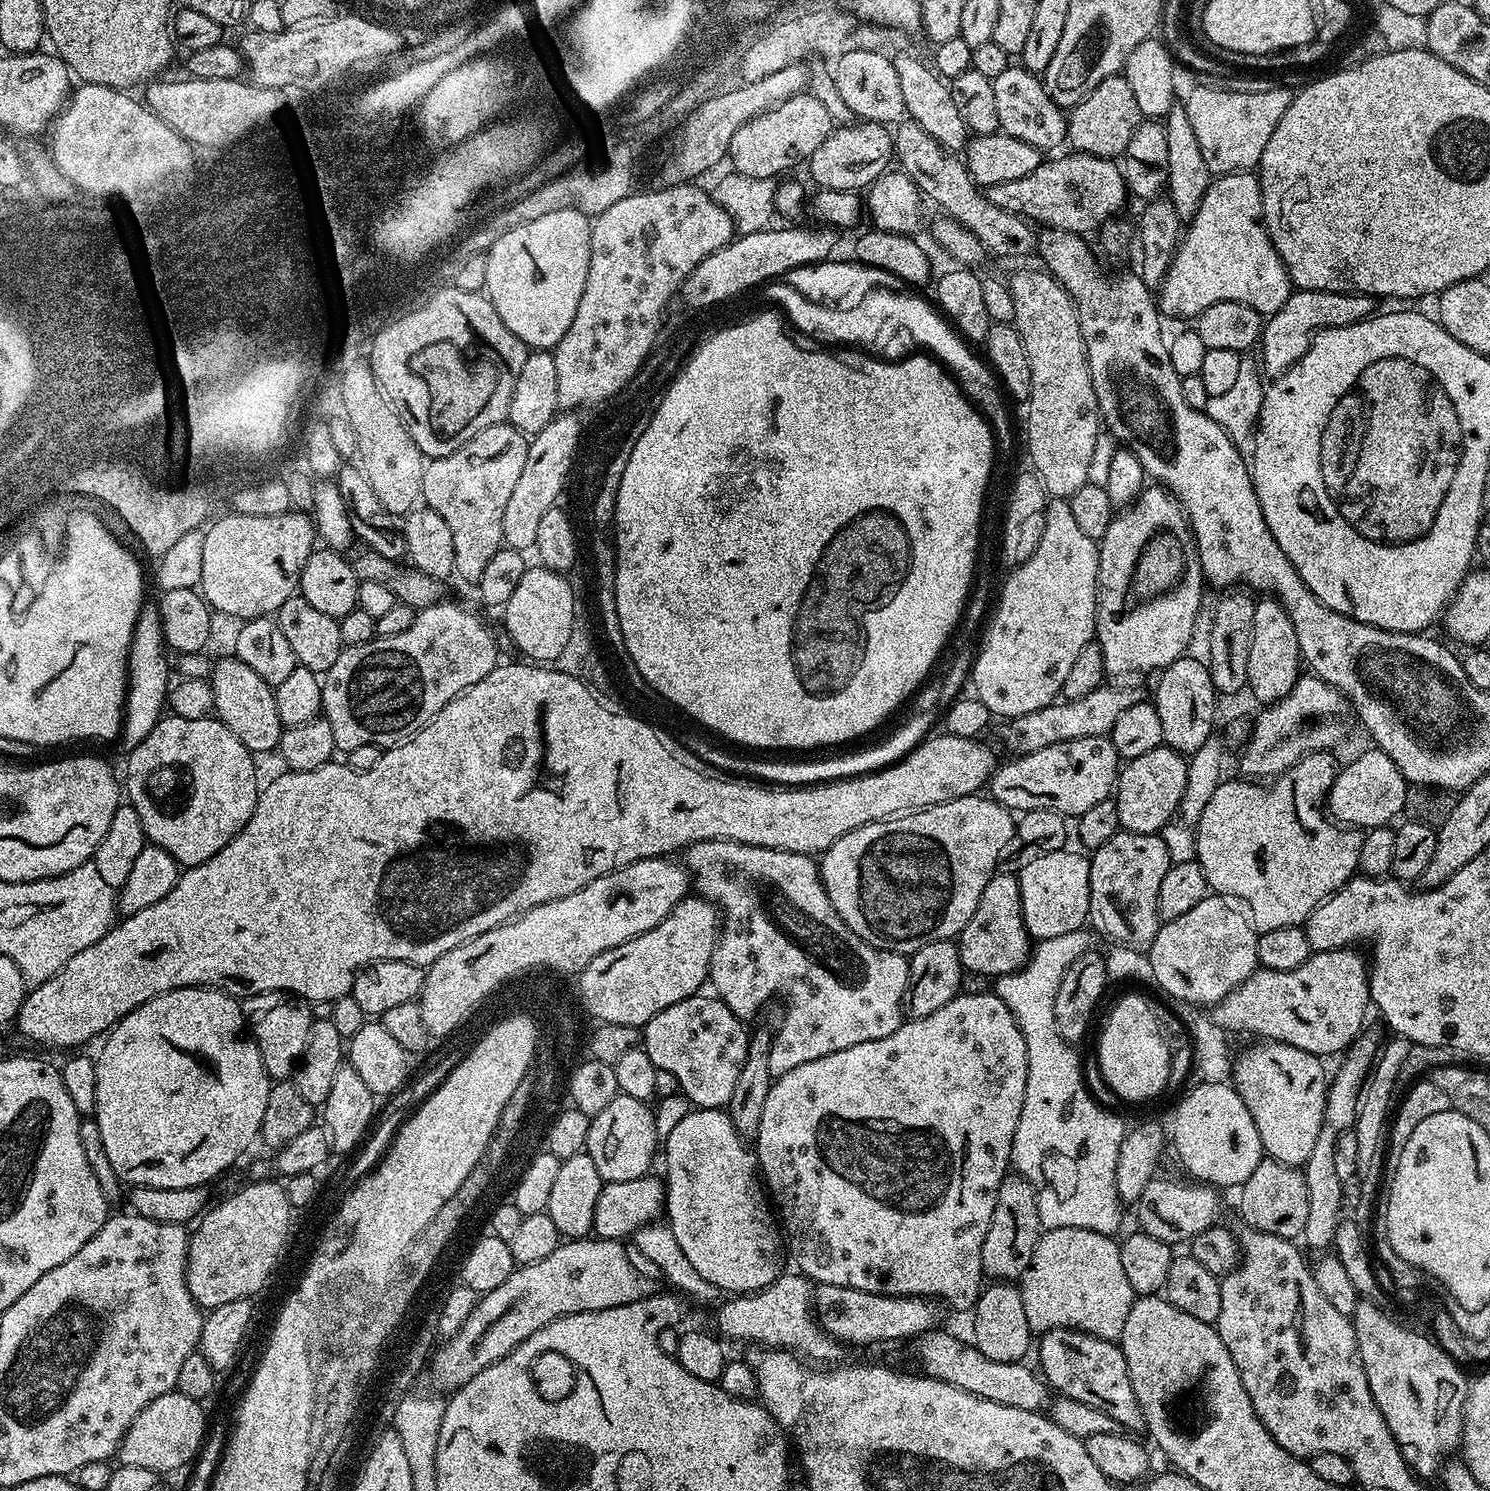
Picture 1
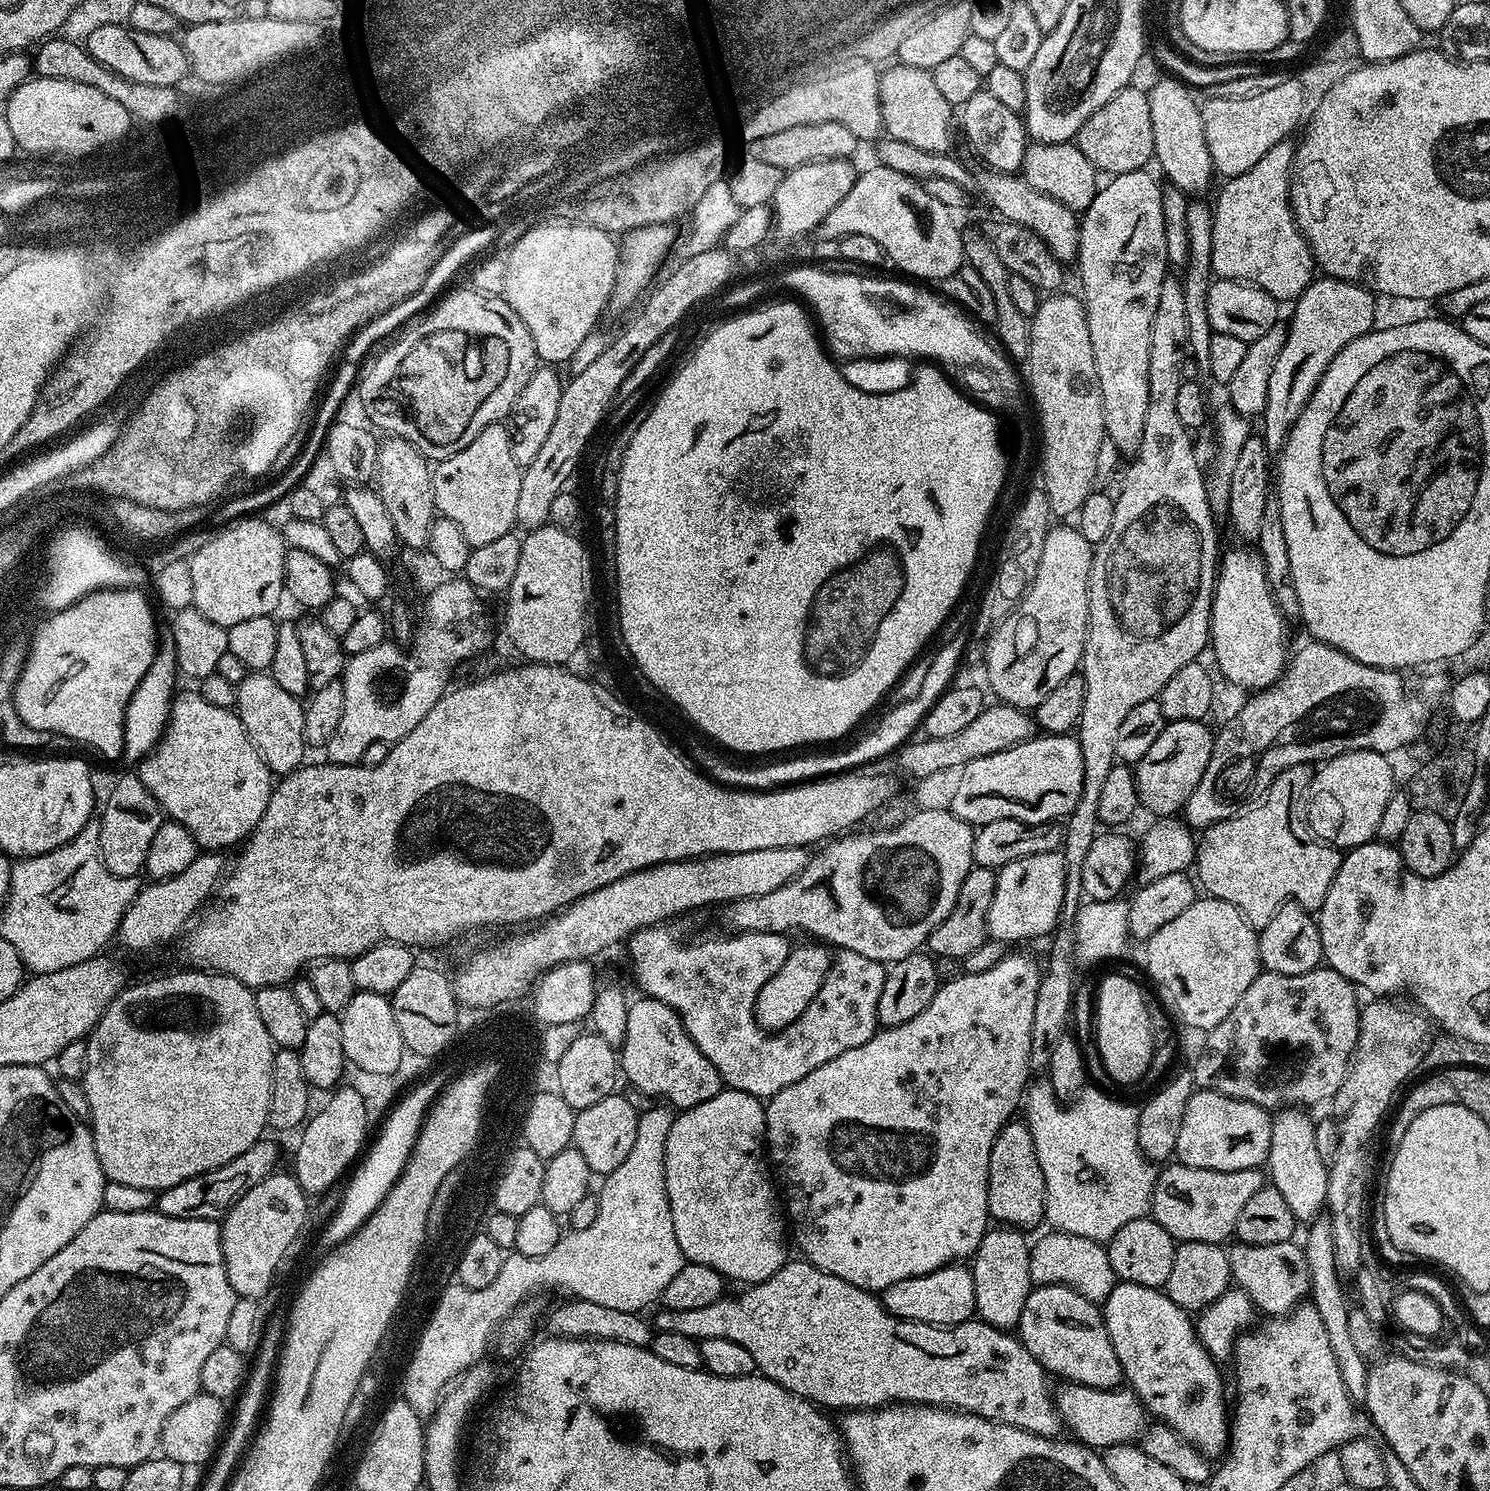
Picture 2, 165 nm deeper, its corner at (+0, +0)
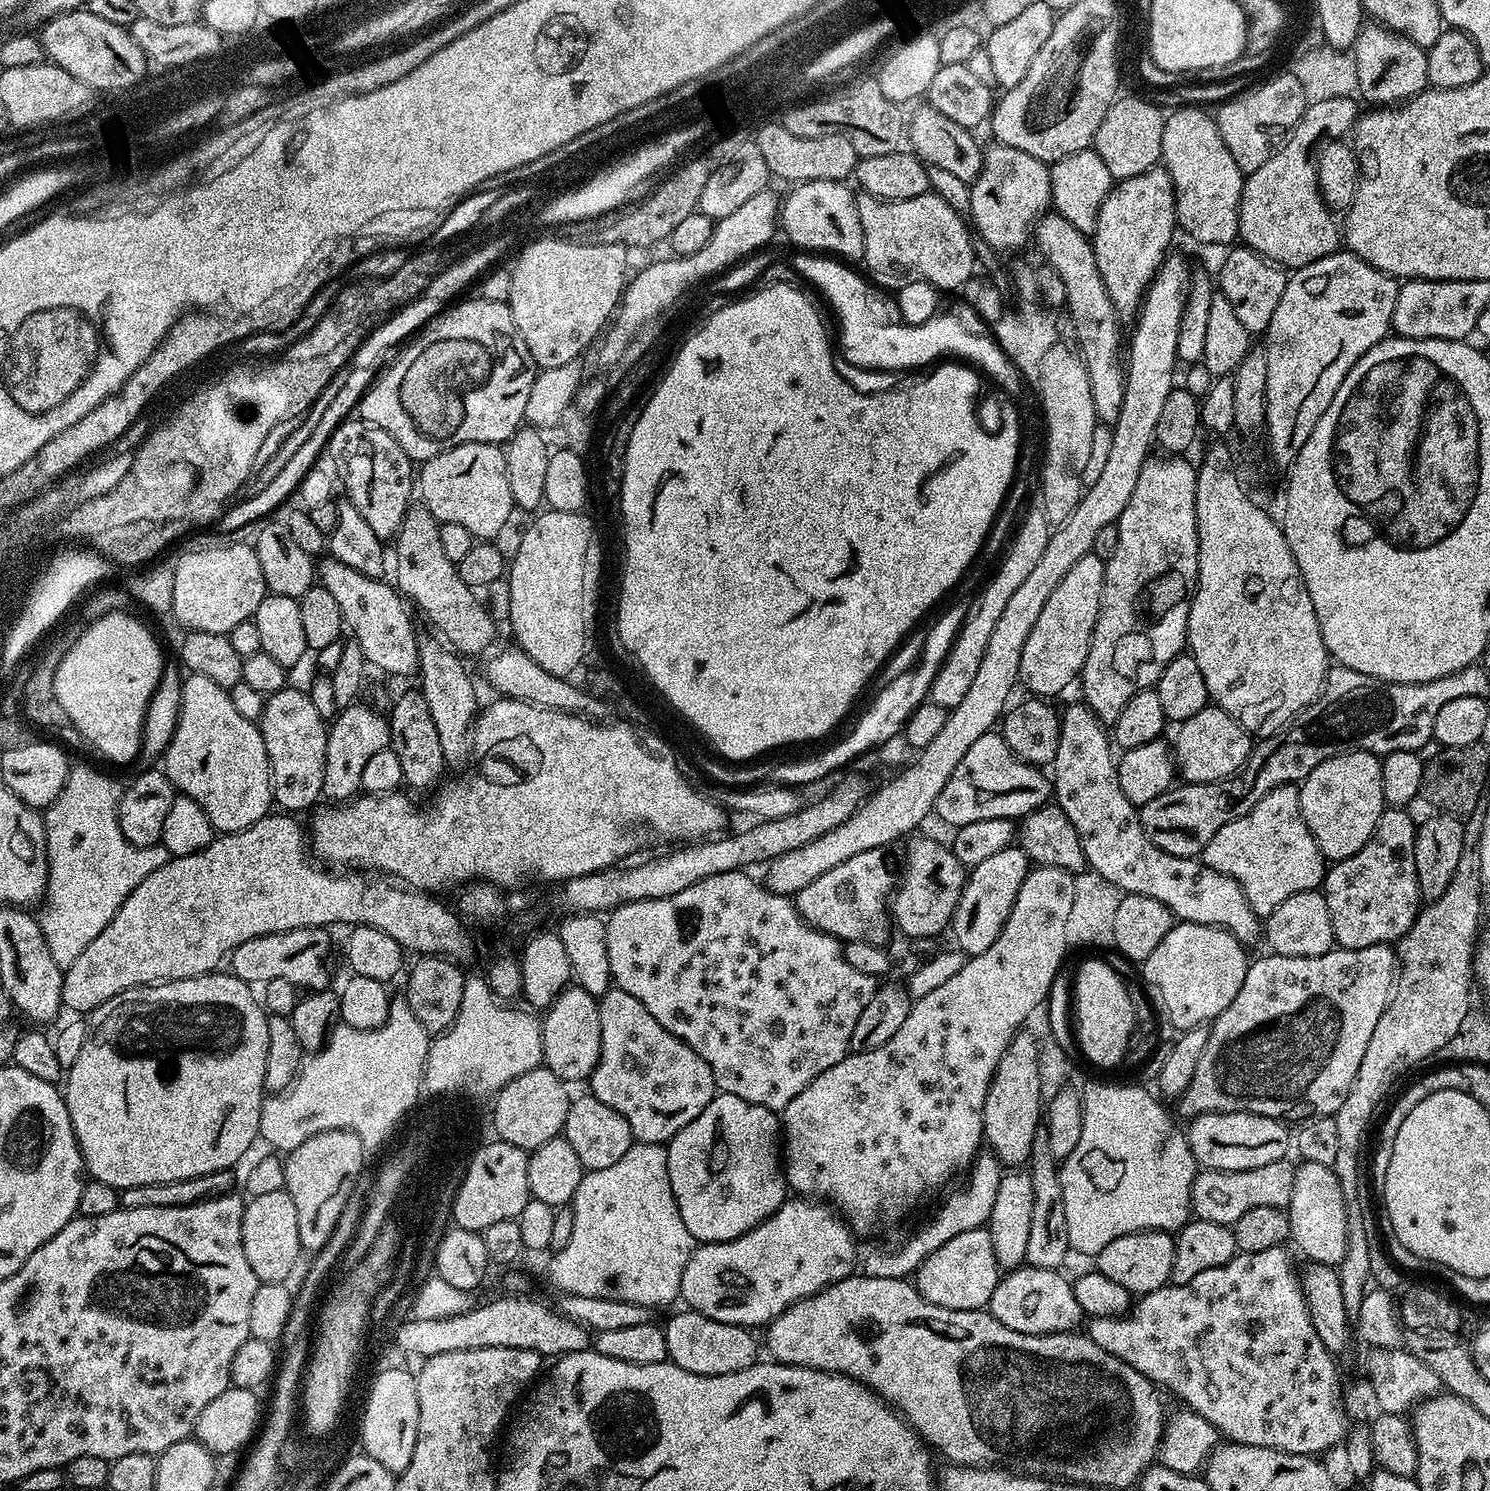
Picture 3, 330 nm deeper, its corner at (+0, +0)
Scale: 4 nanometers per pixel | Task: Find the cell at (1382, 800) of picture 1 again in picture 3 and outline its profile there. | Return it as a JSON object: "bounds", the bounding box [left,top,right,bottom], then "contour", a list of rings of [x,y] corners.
{"bounds":[1299,750,1386,862],"contour":[[[1344,750],[1341,753],[1341,756],[1329,755],[1327,760],[1316,764],[1312,773],[1299,785],[1302,818],[1310,834],[1318,842],[1320,853],[1328,862],[1345,860],[1350,858],[1350,854],[1358,854],[1358,850],[1362,850],[1362,846],[1366,846],[1366,842],[1374,834],[1380,815],[1386,807],[1382,794],[1381,757],[1375,756],[1373,752],[1359,750]]]}

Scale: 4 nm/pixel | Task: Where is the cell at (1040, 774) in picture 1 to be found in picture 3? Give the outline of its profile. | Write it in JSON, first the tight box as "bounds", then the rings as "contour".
{"bounds":[934,730,1054,829],"contour":[[[993,730],[982,734],[982,738],[966,750],[962,762],[954,766],[950,782],[946,782],[946,786],[942,786],[942,794],[938,794],[934,812],[952,824],[953,829],[966,826],[966,822],[982,822],[982,818],[1015,821],[1030,815],[1036,808],[1044,807],[1053,792],[1054,784],[1049,773],[1043,767],[1019,760],[1010,746],[1006,746],[1003,735]]]}

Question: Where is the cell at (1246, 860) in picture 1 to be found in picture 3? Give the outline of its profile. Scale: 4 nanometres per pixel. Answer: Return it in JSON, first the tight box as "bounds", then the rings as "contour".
{"bounds":[1205,783,1326,918],"contour":[[[1295,783],[1280,784],[1258,801],[1242,818],[1226,822],[1206,842],[1205,864],[1234,878],[1246,894],[1250,906],[1261,918],[1268,917],[1290,894],[1315,892],[1323,885],[1326,861],[1310,834],[1300,809],[1300,789]]]}

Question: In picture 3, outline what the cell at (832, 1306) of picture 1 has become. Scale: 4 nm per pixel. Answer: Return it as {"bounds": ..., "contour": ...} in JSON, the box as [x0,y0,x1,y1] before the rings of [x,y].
{"bounds":[914,1227,1002,1312],"contour":[[[982,1227],[966,1230],[950,1238],[950,1242],[942,1242],[938,1250],[920,1263],[914,1273],[914,1283],[918,1294],[934,1306],[978,1312],[987,1309],[1001,1275],[1002,1269],[994,1254],[994,1242],[990,1242],[987,1227]]]}

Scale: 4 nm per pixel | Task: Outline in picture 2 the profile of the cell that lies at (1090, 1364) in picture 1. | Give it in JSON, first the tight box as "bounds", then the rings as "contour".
{"bounds":[1018,1284,1124,1388],"contour":[[[1064,1284],[1033,1287],[1020,1315],[1018,1339],[1053,1377],[1064,1376],[1060,1378],[1091,1388],[1114,1388],[1124,1380],[1101,1309]]]}

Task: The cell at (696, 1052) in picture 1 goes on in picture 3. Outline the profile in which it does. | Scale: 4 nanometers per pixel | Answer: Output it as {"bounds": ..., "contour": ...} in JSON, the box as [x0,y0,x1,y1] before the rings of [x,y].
{"bounds":[590,986,718,1145],"contour":[[[612,986],[603,996],[599,997],[598,1003],[602,1022],[602,1054],[598,1058],[598,1066],[592,1071],[590,1077],[591,1095],[596,1096],[598,1102],[606,1102],[606,1106],[610,1106],[610,1110],[618,1110],[618,1114],[622,1114],[622,1118],[626,1118],[626,1122],[630,1122],[630,1130],[639,1143],[667,1145],[672,1136],[678,1134],[678,1130],[682,1130],[682,1126],[694,1122],[694,1118],[698,1118],[698,1114],[702,1114],[702,1110],[706,1110],[708,1103],[718,1094],[714,1074],[698,1053],[690,1050],[690,1046],[686,1042],[682,1042],[674,1034],[670,1034],[670,1030],[666,1030],[662,1026],[662,1022],[658,1022],[658,1018],[654,1018],[654,1014],[650,1014],[650,1010],[646,1010],[646,1006],[642,1006],[642,1002],[638,1002],[638,998],[626,994],[626,990]]]}

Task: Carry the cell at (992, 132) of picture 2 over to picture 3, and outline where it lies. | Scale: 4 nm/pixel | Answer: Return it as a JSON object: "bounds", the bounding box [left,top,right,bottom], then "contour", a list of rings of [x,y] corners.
{"bounds":[970,143,1052,253],"contour":[[[989,143],[983,149],[984,166],[970,187],[970,220],[975,231],[985,240],[993,253],[1016,252],[1030,244],[1030,237],[1042,216],[1052,203],[1050,168],[1045,161],[1026,154],[1026,150],[1014,150],[1014,146]]]}

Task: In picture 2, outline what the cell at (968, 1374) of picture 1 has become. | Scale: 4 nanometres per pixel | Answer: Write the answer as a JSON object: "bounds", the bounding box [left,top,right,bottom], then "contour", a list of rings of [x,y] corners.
{"bounds":[1054,1382,1146,1450],"contour":[[[1071,1382],[1061,1385],[1054,1392],[1056,1411],[1067,1431],[1069,1428],[1079,1443],[1093,1450],[1103,1450],[1115,1444],[1131,1444],[1143,1433],[1146,1427],[1146,1409],[1131,1387],[1091,1388]]]}

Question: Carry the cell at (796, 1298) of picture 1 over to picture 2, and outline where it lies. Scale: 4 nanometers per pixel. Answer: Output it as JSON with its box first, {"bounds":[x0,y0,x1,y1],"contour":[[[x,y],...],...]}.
{"bounds":[654,1258,1062,1438],"contour":[[[803,1258],[789,1259],[773,1276],[766,1278],[760,1284],[745,1287],[743,1291],[741,1296],[730,1297],[731,1295],[729,1295],[727,1298],[710,1302],[710,1306],[660,1310],[656,1316],[656,1322],[654,1320],[655,1331],[686,1334],[686,1338],[694,1338],[697,1342],[706,1338],[730,1338],[730,1342],[738,1342],[738,1346],[743,1346],[751,1354],[756,1363],[756,1372],[759,1375],[778,1382],[778,1386],[790,1390],[795,1396],[801,1396],[803,1400],[809,1400],[812,1404],[825,1410],[833,1410],[832,1408],[844,1408],[843,1410],[883,1408],[889,1404],[930,1404],[937,1408],[951,1408],[969,1412],[999,1424],[1018,1426],[1022,1430],[1033,1432],[1039,1436],[1056,1438],[1061,1435],[1062,1421],[1059,1412],[1056,1411],[1054,1392],[1051,1387],[1048,1389],[1049,1373],[1044,1371],[1044,1367],[1035,1360],[1030,1354],[1030,1350],[1026,1350],[1026,1346],[1020,1343],[1015,1335],[985,1324],[979,1318],[967,1320],[965,1324],[957,1324],[955,1328],[940,1328],[937,1324],[900,1320],[885,1310],[883,1299],[879,1295],[862,1290],[858,1286],[850,1286],[850,1282],[842,1282],[842,1278],[834,1278],[834,1274],[826,1274],[822,1270],[818,1270],[810,1261]]]}

